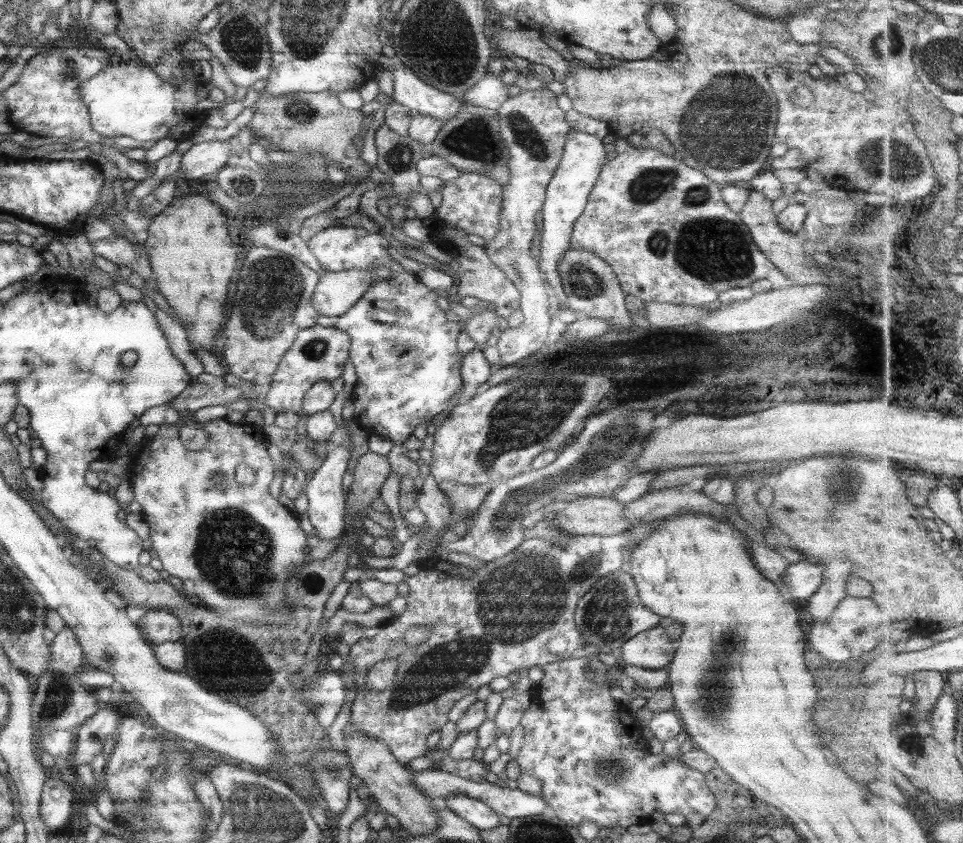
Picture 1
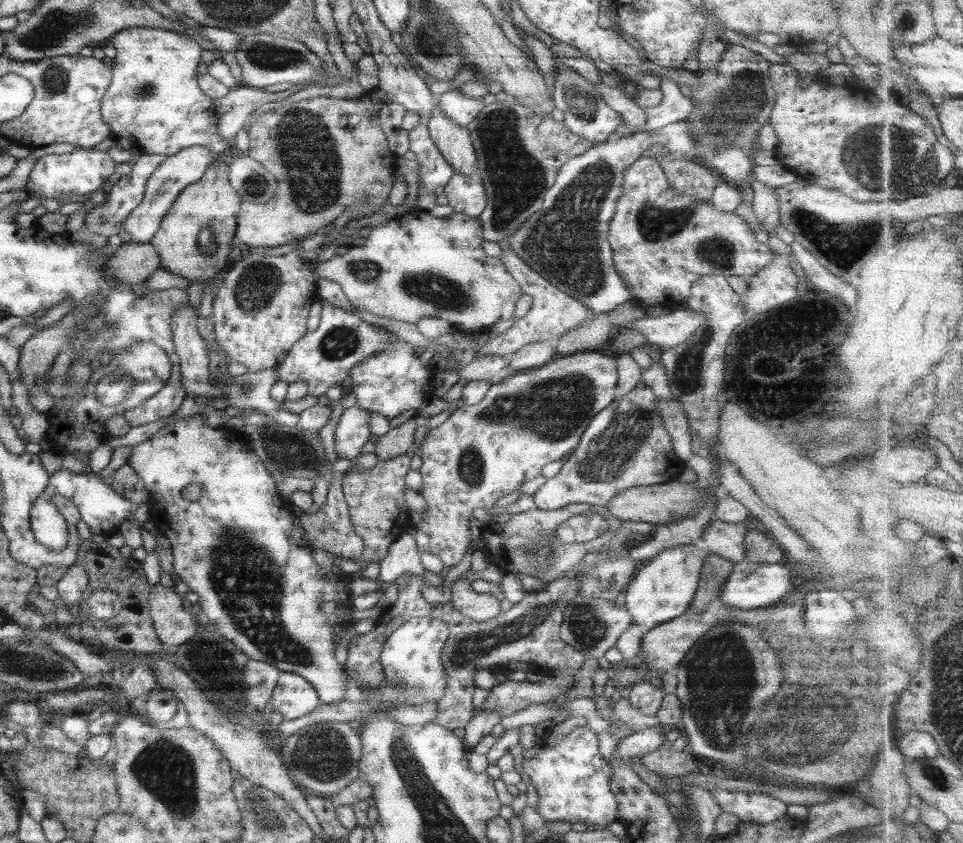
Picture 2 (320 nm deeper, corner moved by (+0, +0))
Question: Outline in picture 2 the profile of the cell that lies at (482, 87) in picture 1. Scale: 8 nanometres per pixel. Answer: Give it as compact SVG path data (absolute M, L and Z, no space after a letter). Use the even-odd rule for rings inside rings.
M458 89L443 92L436 96L440 113L457 126L465 127L469 124L479 109L484 105L479 98L463 96Z

